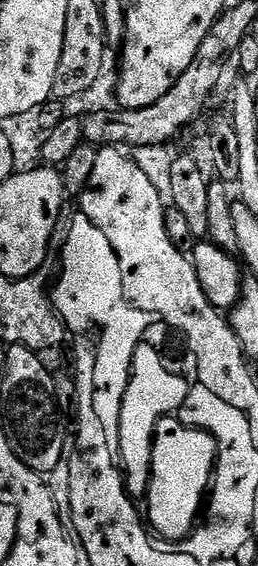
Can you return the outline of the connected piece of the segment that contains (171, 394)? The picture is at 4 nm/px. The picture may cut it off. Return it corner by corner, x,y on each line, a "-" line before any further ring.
148,341
141,342
136,347
127,389
121,394
123,407
119,434
122,437
122,454
125,456
127,491
130,497
137,499
144,488
145,474
149,470
148,444
151,429
162,416
177,412
189,388
189,382
186,383
180,376
172,373

